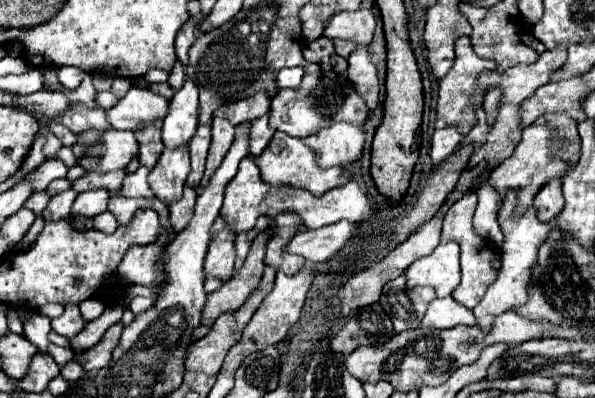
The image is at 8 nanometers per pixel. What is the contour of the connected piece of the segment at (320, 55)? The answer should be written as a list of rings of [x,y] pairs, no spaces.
[[[320,37],[312,43],[308,43],[302,49],[302,55],[306,57],[306,61],[318,63],[324,69],[332,69],[332,71],[338,71],[338,73],[348,69],[348,61],[336,53],[332,39],[326,39],[326,37]]]

